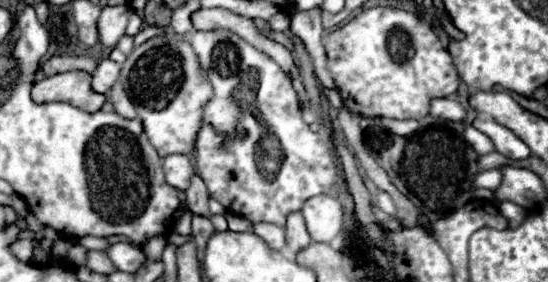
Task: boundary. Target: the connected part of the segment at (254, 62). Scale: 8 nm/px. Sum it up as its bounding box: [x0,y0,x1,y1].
[192,28,342,228]

